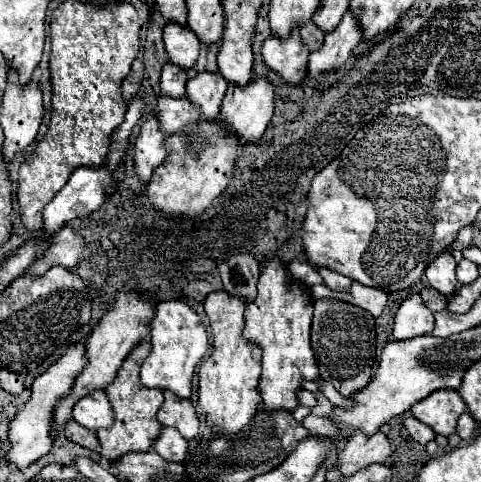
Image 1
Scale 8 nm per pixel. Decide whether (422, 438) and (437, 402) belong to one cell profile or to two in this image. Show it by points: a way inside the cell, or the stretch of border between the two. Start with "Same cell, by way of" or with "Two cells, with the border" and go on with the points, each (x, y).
Two cells, with the border (409, 414), (429, 426), (436, 435)

